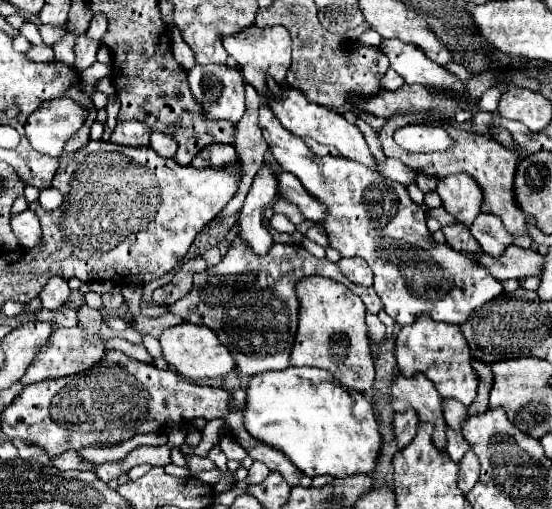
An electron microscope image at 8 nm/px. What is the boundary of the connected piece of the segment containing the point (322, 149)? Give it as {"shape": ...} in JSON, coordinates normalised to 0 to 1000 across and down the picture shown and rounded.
{"shape":[[[553,275],[553,279],[563,291],[563,299],[571,299],[574,306],[614,306],[614,299],[603,287],[582,287],[582,283],[567,279],[567,275]]]}

